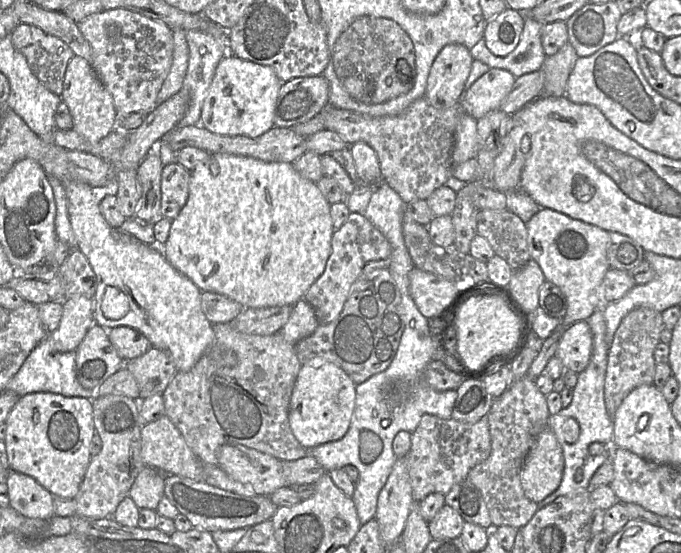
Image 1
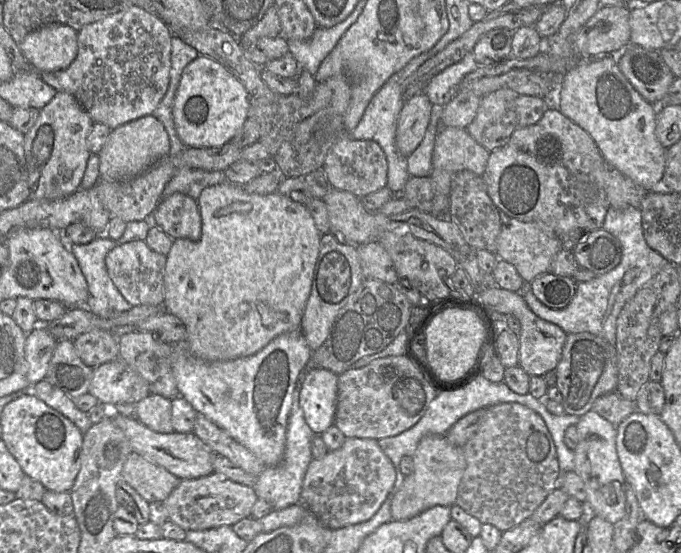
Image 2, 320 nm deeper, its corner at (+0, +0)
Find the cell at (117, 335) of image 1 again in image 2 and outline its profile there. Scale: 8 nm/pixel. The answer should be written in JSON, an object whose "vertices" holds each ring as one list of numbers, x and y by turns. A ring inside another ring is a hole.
{"vertices":[[93,329,73,340,77,355,91,368,119,358,119,340,111,332]]}

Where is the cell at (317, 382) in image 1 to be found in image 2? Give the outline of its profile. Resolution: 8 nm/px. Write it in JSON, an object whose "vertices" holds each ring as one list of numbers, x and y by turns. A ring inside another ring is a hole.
{"vertices":[[323,368,308,369,302,376,300,407,307,425,317,435,334,425,337,382,338,375]]}

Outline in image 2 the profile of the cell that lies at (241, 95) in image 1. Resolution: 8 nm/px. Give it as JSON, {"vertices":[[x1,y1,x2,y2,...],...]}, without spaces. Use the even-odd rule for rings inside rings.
{"vertices":[[198,56,183,70,176,91,172,116,185,148,213,148,228,143,247,119,250,96,243,84,223,65]]}

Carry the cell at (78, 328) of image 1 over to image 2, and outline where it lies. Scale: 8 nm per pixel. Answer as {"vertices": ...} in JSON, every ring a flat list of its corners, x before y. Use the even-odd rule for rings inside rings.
{"vertices":[[39,324,26,335,24,351,30,386,45,379,57,343,58,340,47,330,45,324]]}

